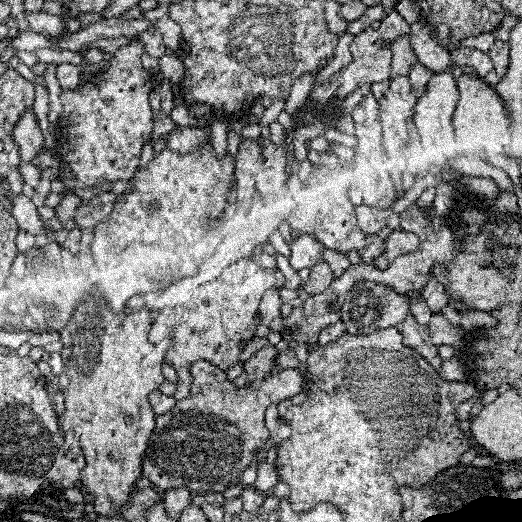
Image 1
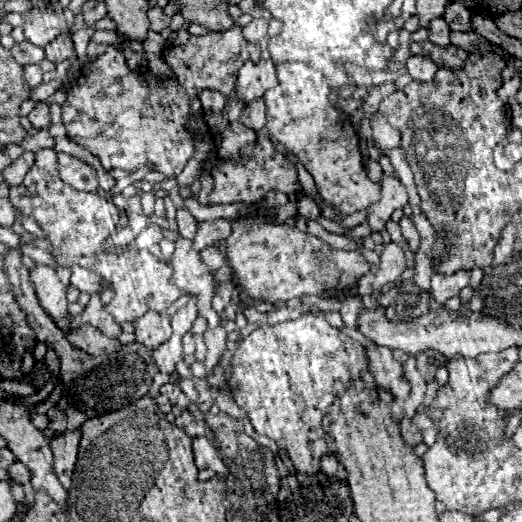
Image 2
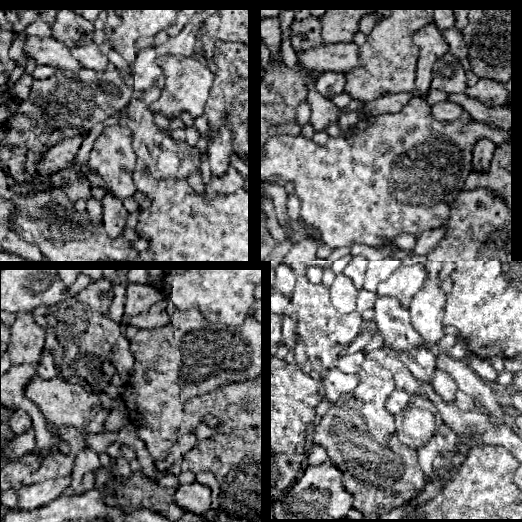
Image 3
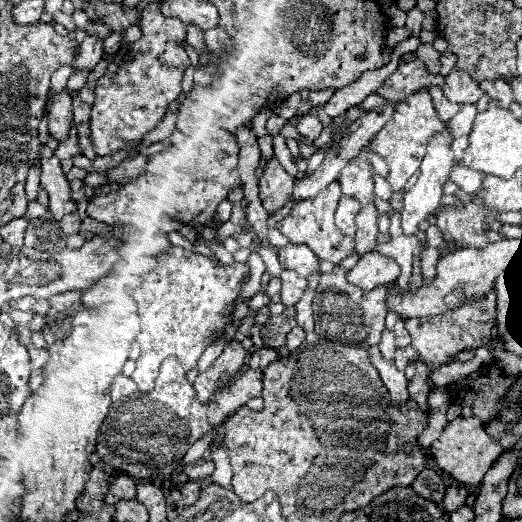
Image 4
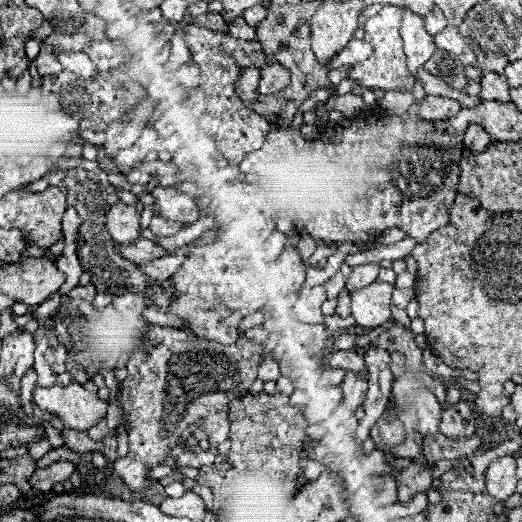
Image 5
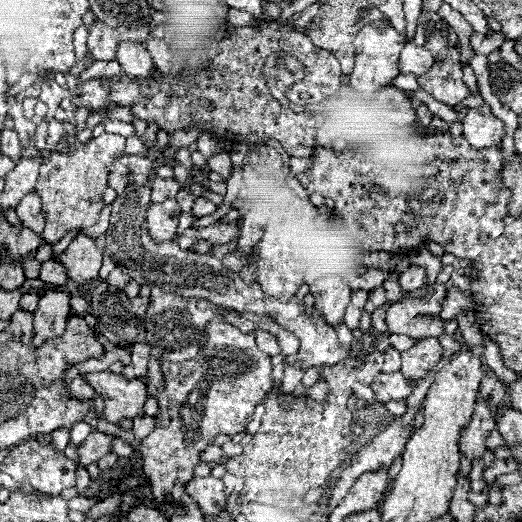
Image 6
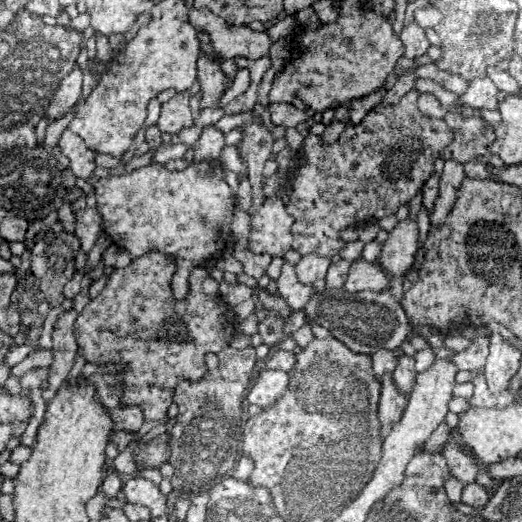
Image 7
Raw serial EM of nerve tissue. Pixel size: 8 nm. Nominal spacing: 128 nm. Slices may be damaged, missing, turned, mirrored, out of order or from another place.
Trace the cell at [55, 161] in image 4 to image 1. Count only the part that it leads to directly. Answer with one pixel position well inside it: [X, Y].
[25, 212]

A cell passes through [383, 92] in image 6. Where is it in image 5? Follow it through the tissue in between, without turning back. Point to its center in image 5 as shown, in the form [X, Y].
[285, 36]

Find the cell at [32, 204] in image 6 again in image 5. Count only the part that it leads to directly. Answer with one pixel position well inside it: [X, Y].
[8, 244]

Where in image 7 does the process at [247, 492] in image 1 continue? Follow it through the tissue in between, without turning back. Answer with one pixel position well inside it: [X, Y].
[196, 515]

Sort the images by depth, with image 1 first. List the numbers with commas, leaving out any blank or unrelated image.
1, 4, 2, 7, 3, 5, 6

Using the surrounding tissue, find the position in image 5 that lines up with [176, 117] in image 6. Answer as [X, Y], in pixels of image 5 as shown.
[137, 131]

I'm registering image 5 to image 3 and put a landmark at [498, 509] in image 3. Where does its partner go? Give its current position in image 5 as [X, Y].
[472, 519]

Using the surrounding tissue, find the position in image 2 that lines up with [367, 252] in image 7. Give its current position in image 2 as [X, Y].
[90, 315]

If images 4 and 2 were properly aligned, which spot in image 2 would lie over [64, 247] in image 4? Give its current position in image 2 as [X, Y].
[391, 307]

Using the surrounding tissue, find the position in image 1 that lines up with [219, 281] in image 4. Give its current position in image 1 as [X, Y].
[248, 285]

